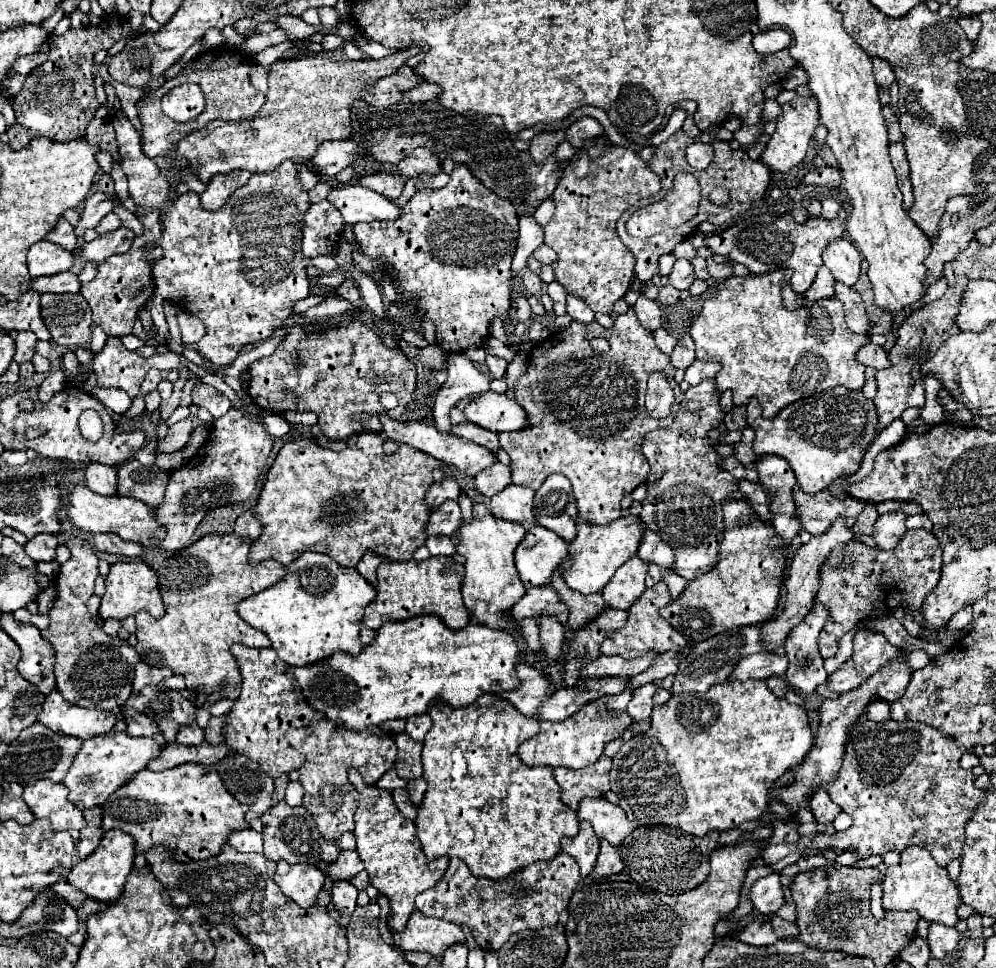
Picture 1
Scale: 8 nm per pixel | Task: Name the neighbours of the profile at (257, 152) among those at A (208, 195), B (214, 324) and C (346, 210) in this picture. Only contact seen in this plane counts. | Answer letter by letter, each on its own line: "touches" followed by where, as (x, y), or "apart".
A: touches (229, 172)
B: touches (277, 166)
C: apart

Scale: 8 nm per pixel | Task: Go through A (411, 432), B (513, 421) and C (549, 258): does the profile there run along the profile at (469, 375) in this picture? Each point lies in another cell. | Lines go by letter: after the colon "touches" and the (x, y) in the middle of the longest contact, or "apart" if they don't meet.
A: touches (438, 429)
B: touches (482, 393)
C: apart

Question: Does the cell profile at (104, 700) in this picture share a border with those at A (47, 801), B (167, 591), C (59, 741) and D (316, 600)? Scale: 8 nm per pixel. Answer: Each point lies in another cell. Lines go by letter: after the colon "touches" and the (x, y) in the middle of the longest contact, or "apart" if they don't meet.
A: apart
B: touches (137, 653)
C: apart
D: apart

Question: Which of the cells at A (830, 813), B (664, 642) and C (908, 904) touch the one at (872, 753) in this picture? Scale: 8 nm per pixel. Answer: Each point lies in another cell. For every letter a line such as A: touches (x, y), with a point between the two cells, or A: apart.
A: touches (832, 800)
B: apart
C: touches (928, 852)

